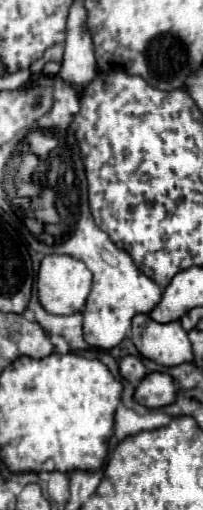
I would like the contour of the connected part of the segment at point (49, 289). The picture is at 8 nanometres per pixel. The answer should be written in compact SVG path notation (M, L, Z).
M49 254L41 260L41 268L37 274L37 290L39 302L49 314L75 314L81 312L85 300L91 292L91 272L89 268L67 254Z

